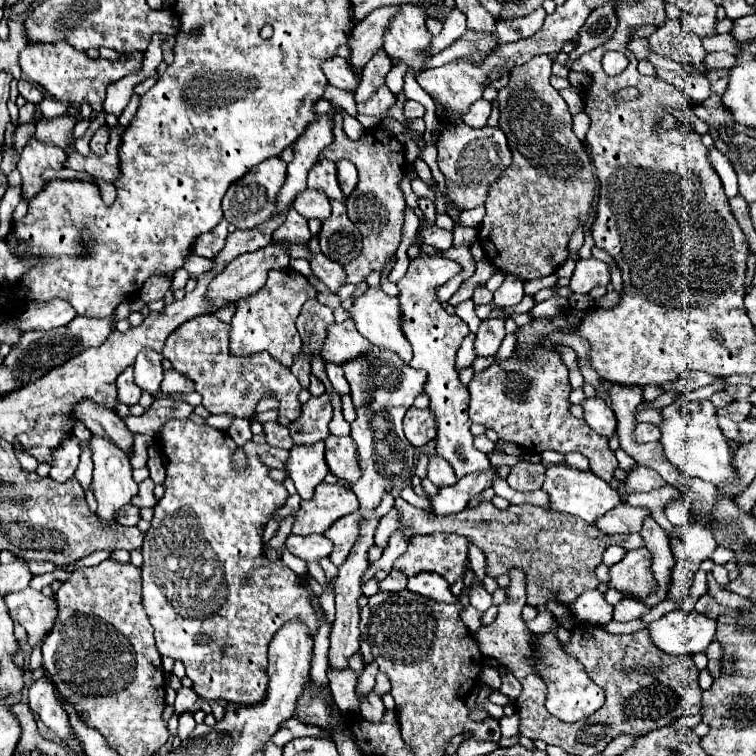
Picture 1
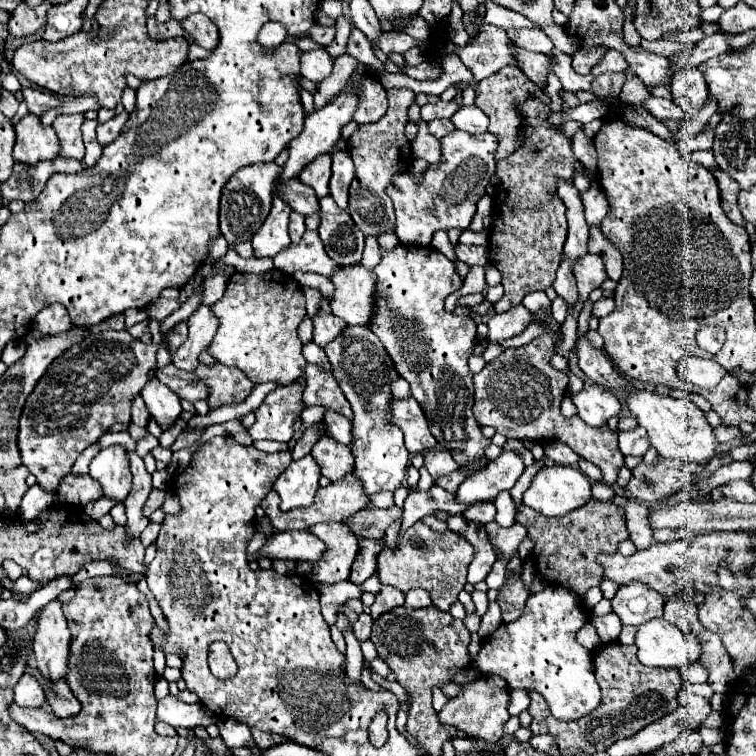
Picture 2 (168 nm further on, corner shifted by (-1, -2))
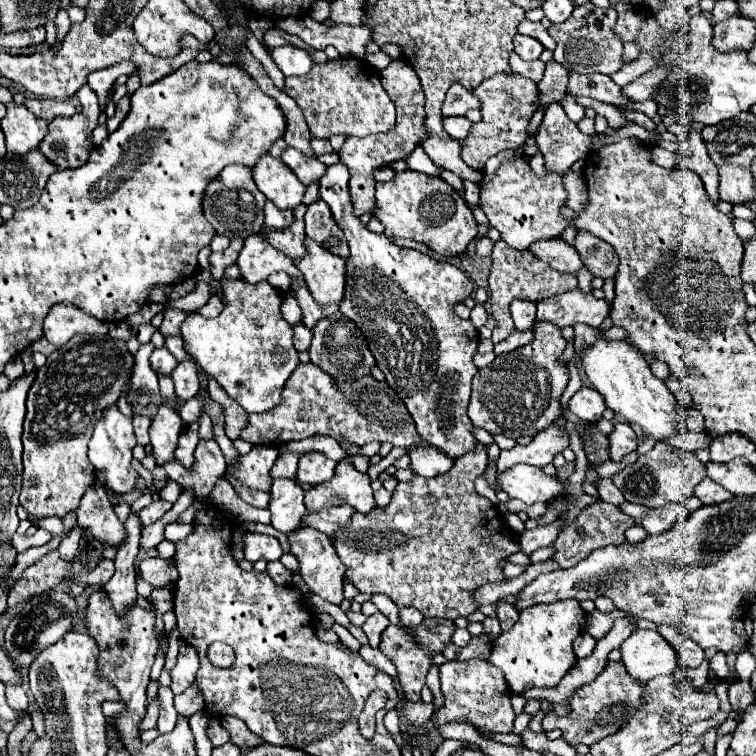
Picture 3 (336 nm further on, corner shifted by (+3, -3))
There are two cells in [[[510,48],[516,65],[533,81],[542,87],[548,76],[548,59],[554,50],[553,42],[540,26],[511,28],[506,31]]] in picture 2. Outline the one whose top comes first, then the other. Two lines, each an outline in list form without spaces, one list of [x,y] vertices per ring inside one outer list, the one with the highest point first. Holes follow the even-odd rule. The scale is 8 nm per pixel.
[[[538,25],[524,28],[511,28],[506,33],[510,43],[526,51],[551,56],[554,50],[553,42],[550,42],[550,38],[547,37],[545,31]]]
[[[510,43],[509,47],[516,65],[533,81],[534,84],[538,84],[538,87],[542,87],[546,83],[548,76],[548,59],[550,56],[537,52],[526,51],[519,46]]]

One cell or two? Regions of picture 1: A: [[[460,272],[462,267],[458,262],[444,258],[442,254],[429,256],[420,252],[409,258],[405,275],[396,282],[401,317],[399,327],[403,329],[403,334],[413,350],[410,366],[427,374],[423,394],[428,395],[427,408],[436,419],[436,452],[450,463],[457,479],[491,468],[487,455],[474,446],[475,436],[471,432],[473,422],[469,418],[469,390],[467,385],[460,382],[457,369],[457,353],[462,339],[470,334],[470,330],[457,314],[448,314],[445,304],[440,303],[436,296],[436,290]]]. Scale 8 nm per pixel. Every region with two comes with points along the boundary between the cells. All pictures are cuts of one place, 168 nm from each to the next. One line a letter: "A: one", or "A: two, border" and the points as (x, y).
A: one

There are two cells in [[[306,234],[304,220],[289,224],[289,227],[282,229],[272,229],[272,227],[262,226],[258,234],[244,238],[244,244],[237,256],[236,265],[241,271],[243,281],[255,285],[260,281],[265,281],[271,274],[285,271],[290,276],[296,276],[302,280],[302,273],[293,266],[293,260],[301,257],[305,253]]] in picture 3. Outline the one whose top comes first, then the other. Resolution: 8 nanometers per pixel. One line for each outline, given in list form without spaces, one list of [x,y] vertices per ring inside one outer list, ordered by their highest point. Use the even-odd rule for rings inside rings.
[[[304,220],[289,224],[289,227],[282,229],[272,229],[272,227],[262,226],[259,235],[264,242],[270,243],[277,251],[285,253],[289,258],[296,259],[305,253],[305,228]]]
[[[259,234],[244,238],[236,265],[241,271],[240,279],[251,285],[265,281],[267,277],[277,271],[285,271],[290,276],[296,276],[302,280],[302,273],[293,266],[293,260],[285,253],[270,246],[270,243],[264,242]]]

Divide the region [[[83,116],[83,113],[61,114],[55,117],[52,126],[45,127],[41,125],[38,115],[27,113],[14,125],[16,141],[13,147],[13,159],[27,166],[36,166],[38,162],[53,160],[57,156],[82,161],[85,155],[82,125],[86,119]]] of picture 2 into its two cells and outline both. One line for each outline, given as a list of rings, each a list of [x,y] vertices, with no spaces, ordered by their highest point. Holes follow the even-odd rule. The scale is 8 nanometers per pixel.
[[[27,113],[14,125],[16,132],[15,146],[13,147],[13,159],[22,165],[36,166],[38,162],[48,161],[60,156],[61,145],[59,137],[52,126],[43,126],[38,115]]]
[[[83,113],[61,114],[53,120],[52,127],[59,137],[62,158],[83,160],[85,148],[82,140],[82,125],[86,119],[83,116]]]

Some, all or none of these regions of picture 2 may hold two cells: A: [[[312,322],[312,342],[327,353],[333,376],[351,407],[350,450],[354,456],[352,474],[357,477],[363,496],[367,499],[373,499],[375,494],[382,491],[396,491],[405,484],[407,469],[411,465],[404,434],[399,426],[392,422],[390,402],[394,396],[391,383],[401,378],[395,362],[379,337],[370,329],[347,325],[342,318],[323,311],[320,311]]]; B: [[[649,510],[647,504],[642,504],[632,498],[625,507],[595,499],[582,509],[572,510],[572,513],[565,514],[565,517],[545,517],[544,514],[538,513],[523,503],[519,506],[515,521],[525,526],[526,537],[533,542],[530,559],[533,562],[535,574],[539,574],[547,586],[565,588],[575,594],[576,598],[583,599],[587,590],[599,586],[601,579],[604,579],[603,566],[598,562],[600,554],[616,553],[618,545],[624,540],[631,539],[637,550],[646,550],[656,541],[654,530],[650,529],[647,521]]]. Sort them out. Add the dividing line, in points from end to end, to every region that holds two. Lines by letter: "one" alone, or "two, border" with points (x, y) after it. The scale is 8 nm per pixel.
A: two, border (347, 325), (343, 332), (324, 349)
B: two, border (624, 507), (625, 524), (630, 538)

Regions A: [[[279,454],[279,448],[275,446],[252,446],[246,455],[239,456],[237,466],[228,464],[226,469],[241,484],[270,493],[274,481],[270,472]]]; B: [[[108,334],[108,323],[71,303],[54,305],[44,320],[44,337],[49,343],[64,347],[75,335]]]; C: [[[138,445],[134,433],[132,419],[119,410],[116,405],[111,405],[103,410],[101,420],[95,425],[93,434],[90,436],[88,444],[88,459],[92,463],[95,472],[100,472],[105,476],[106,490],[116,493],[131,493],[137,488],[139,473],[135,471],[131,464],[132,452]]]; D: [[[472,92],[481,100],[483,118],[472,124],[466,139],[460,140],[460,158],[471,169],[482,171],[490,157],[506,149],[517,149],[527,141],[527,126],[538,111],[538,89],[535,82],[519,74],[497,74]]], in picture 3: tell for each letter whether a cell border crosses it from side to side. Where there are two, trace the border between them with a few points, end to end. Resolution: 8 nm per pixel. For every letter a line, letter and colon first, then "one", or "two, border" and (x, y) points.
A: one
B: one
C: one
D: one

